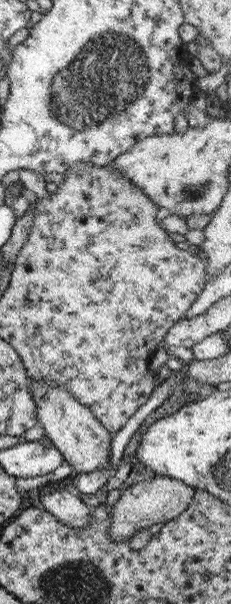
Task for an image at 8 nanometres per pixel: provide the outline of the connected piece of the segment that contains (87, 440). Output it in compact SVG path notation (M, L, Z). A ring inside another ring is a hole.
M30 380L28 386L37 409L37 424L42 426L45 437L58 448L65 461L74 467L74 476L107 466L112 435L92 412L85 405L79 404L62 384L45 384Z

